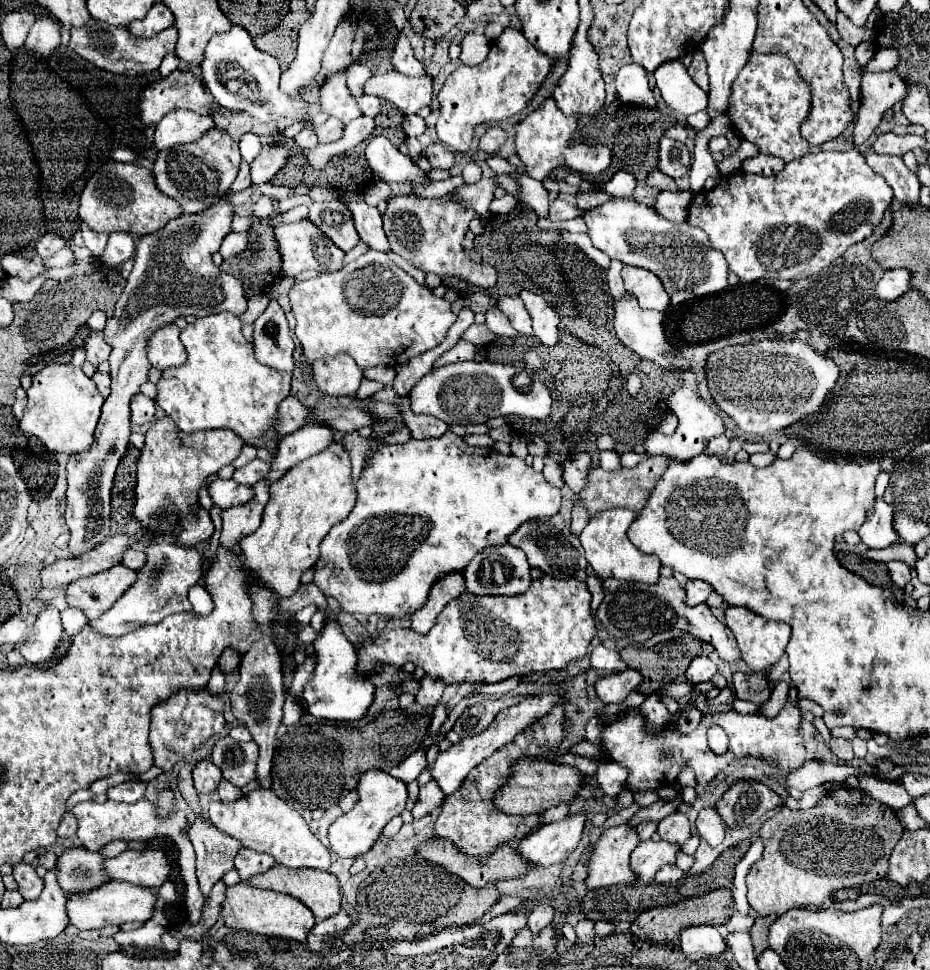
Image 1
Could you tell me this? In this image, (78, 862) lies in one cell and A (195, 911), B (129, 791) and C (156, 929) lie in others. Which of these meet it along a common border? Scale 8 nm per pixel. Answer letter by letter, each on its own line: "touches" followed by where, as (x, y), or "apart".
A: touches (89, 848)
B: apart
C: apart

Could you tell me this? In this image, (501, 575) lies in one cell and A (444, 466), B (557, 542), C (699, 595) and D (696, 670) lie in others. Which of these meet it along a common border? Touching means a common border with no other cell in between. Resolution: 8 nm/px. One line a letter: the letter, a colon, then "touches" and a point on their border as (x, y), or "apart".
A: touches (481, 550)
B: touches (523, 553)
C: apart
D: apart

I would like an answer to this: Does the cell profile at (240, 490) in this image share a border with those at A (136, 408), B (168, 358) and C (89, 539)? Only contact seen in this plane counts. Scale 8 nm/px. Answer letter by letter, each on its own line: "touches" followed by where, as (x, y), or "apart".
A: apart
B: apart
C: apart

